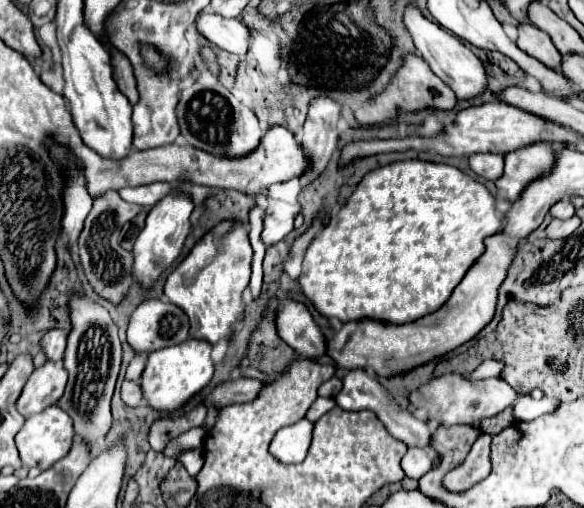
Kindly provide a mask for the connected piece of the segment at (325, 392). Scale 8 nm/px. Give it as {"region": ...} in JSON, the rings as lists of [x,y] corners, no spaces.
{"region":[[[331,377],[329,381],[325,381],[321,387],[319,387],[319,397],[335,397],[339,393],[339,379],[337,377]]]}

